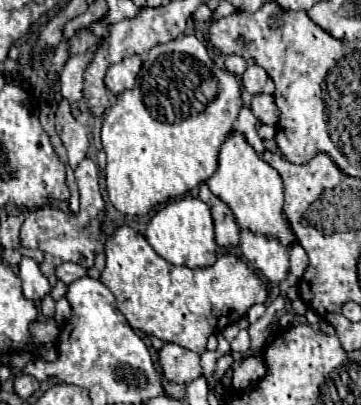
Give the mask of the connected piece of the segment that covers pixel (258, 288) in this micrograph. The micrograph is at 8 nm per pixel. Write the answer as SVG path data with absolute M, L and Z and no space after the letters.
M121 226L107 238L105 256L107 264L101 282L117 298L117 306L131 328L197 354L207 350L207 338L211 334L235 324L253 304L267 300L263 280L235 254L223 254L213 266L191 270L163 260L147 244L145 236L129 226Z

